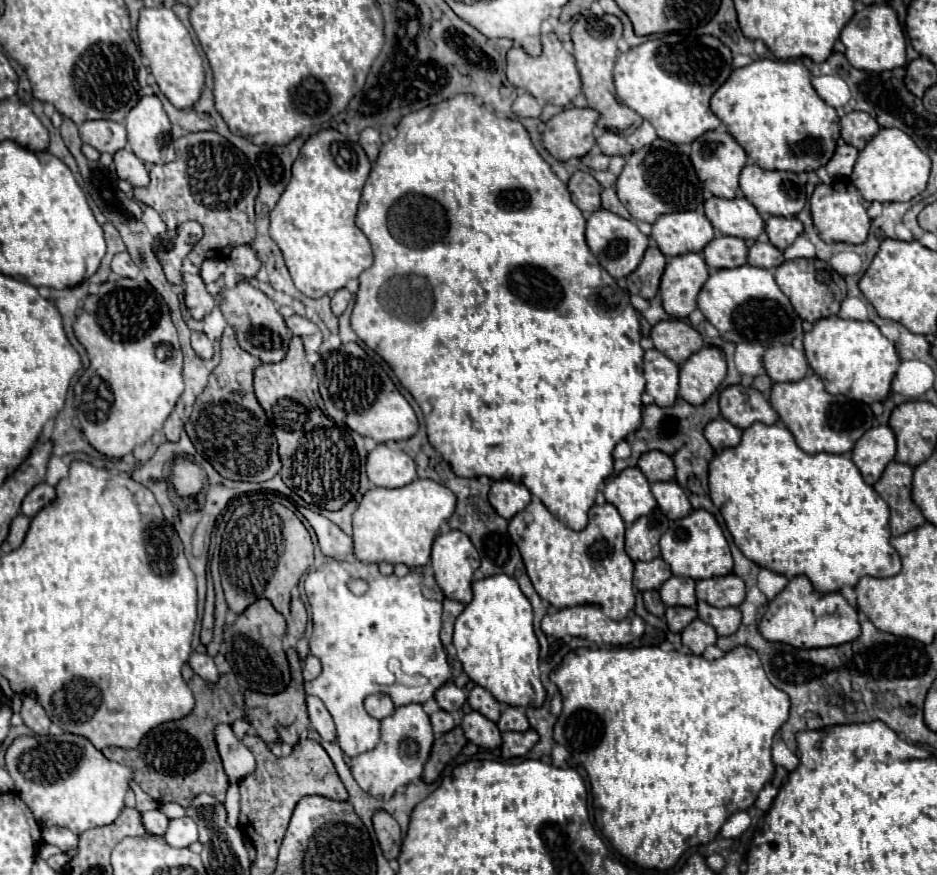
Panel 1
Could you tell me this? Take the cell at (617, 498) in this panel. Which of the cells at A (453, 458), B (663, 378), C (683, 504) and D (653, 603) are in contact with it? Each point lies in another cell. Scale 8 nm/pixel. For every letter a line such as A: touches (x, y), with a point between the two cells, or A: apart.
A: touches (605, 481)
B: apart
C: touches (654, 496)
D: apart

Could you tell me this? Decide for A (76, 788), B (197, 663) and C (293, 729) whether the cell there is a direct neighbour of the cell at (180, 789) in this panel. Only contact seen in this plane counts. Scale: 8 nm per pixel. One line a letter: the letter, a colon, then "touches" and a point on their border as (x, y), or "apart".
A: touches (119, 762)
B: touches (200, 677)
C: touches (244, 709)

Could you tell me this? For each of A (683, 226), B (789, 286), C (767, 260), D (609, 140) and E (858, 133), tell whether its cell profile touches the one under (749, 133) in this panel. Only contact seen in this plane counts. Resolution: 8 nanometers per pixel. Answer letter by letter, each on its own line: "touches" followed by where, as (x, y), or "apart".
A: apart
B: apart
C: apart
D: apart
E: touches (840, 128)

